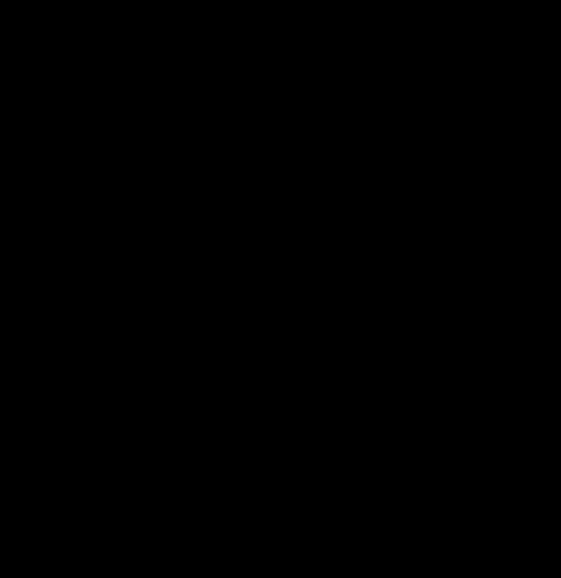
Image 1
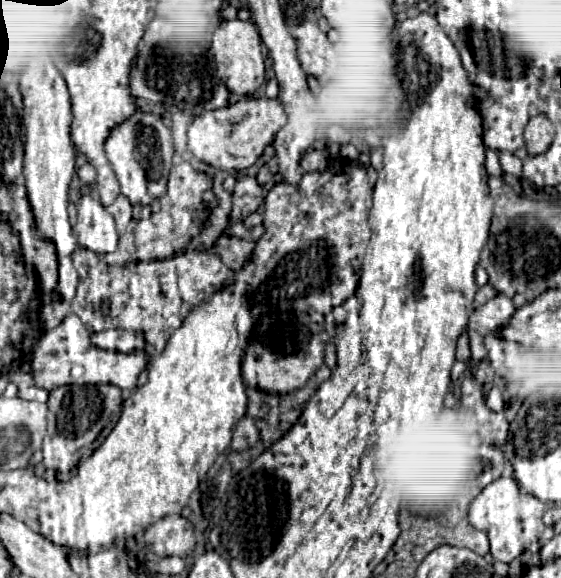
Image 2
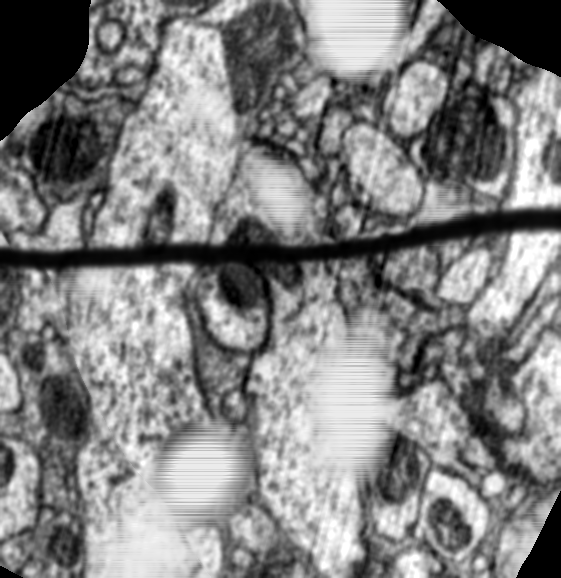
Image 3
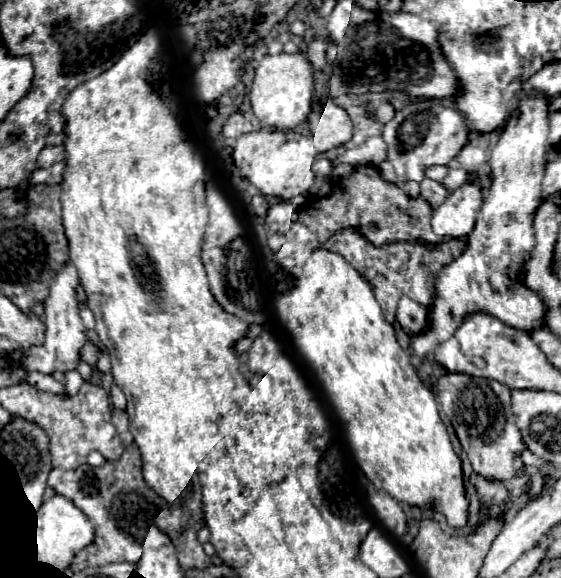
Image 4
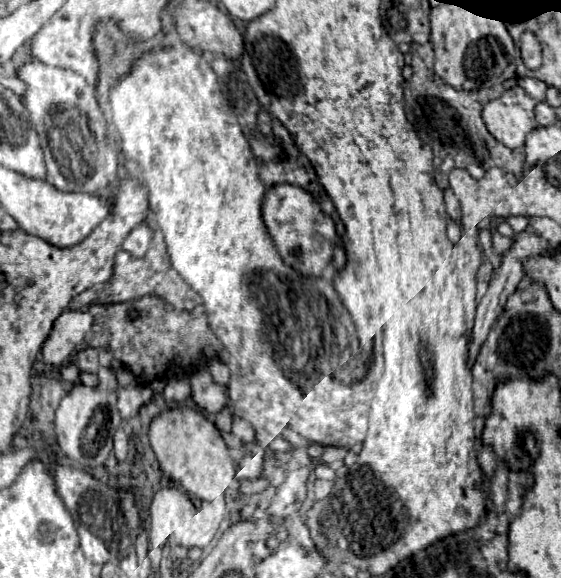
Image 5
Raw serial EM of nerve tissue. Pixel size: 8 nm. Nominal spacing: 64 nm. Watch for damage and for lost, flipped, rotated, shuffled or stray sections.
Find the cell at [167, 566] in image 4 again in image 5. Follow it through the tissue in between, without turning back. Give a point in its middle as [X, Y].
[471, 49]

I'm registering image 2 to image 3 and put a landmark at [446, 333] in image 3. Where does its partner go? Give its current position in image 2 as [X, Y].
[90, 276]

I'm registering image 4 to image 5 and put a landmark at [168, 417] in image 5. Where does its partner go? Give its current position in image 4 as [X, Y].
[331, 142]

